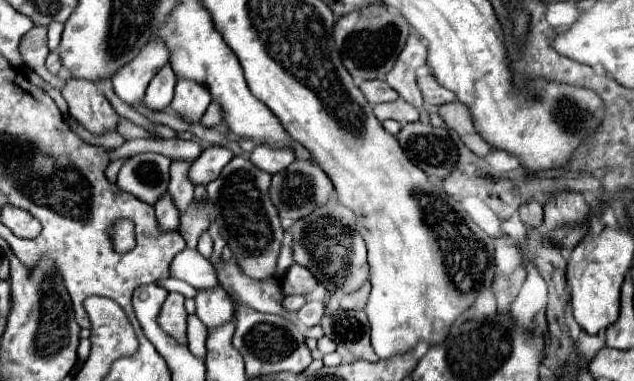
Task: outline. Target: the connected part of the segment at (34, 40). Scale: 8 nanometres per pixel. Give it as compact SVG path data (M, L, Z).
M32 27L32 31L28 31L22 41L20 41L20 53L24 57L24 63L34 69L46 83L50 83L52 87L56 87L58 91L64 87L64 79L48 73L48 69L44 67L44 61L48 57L48 47L46 47L46 27Z

